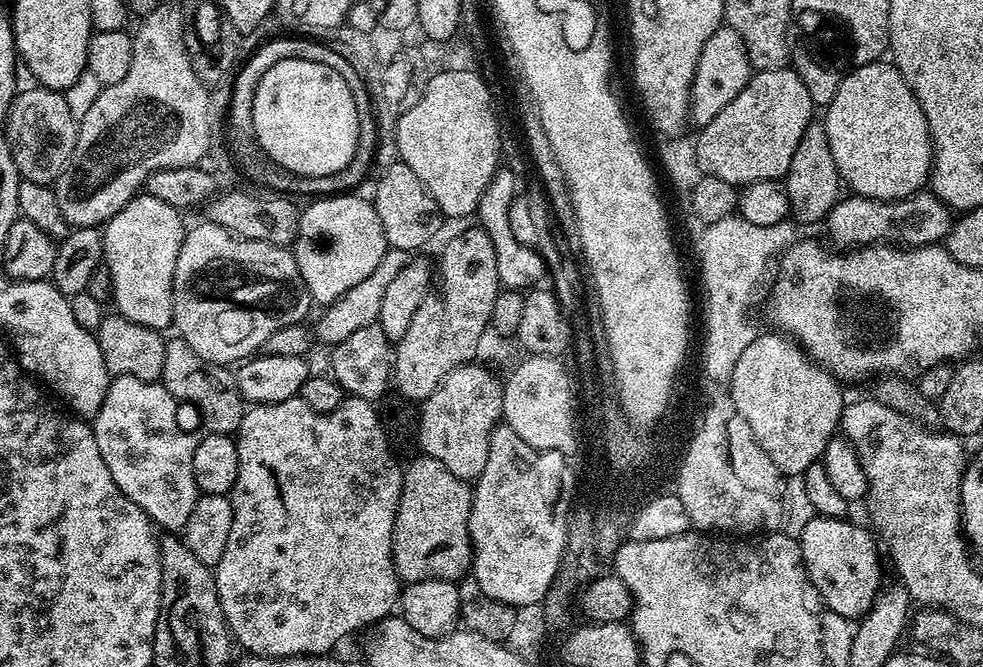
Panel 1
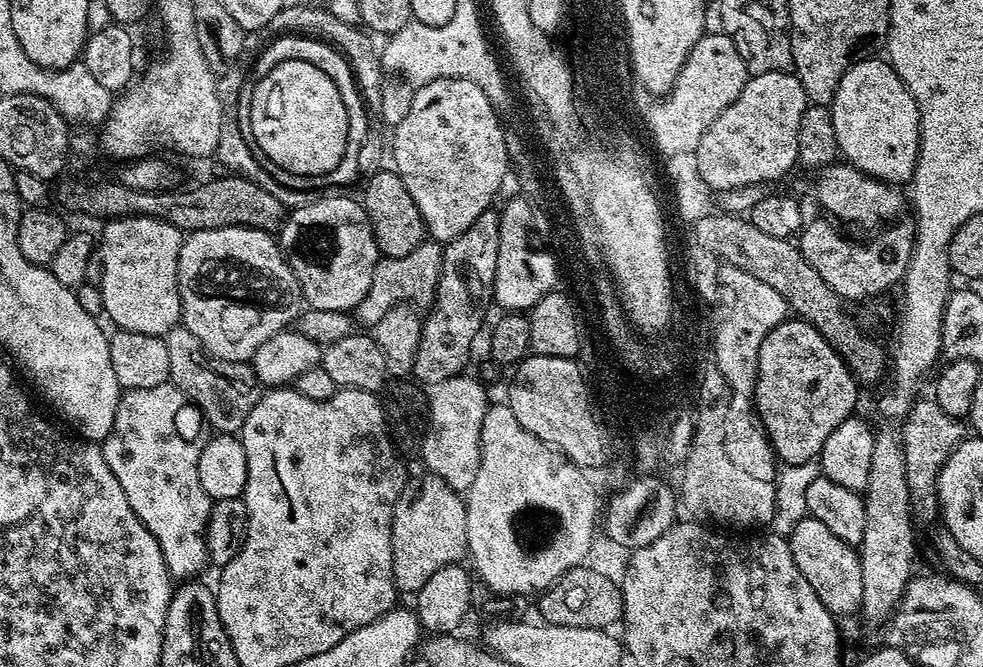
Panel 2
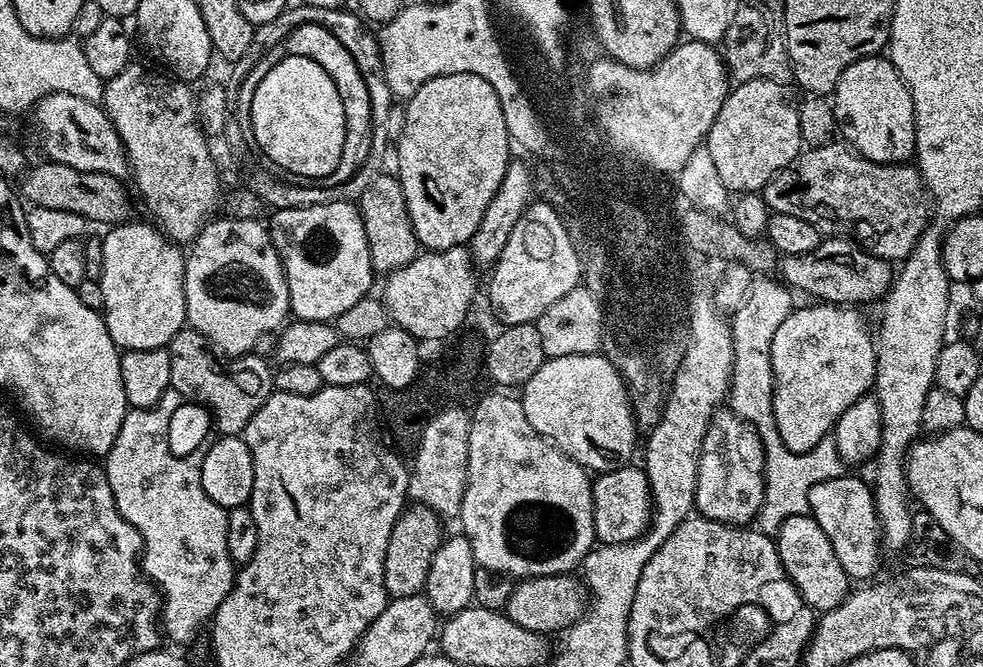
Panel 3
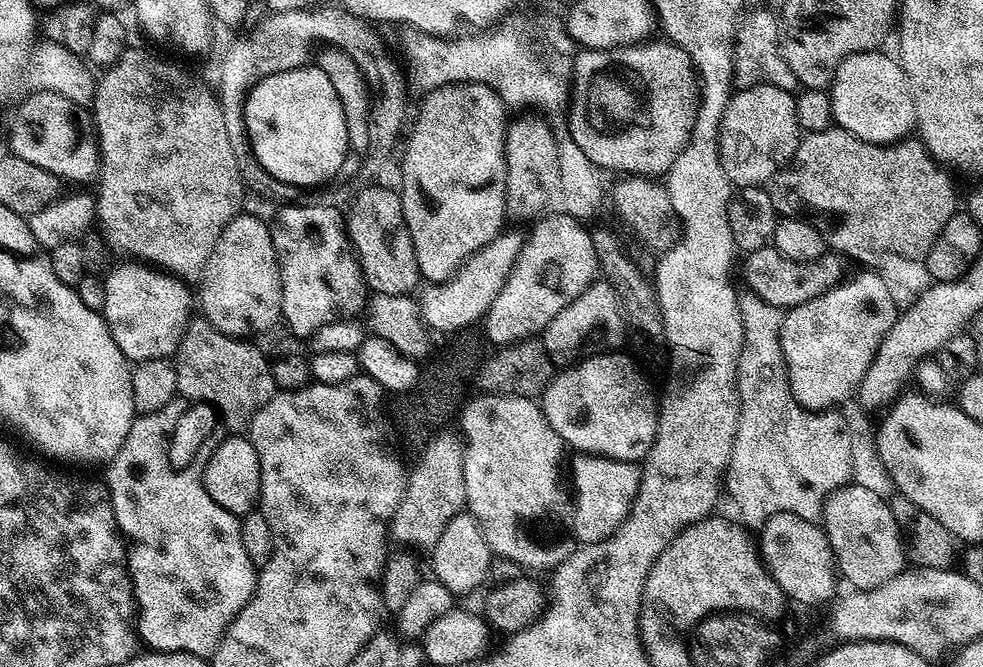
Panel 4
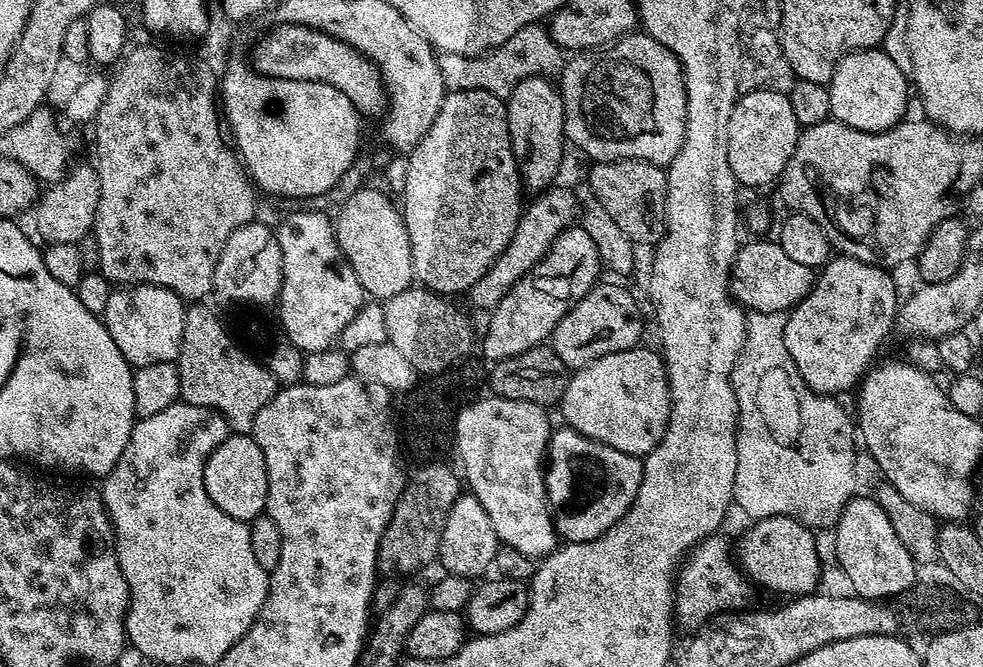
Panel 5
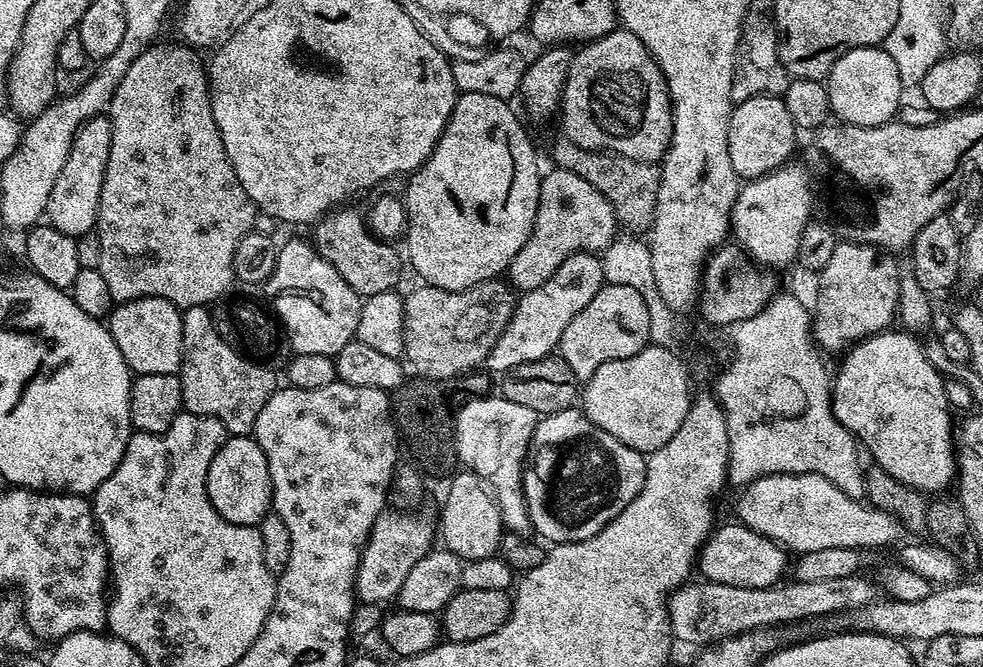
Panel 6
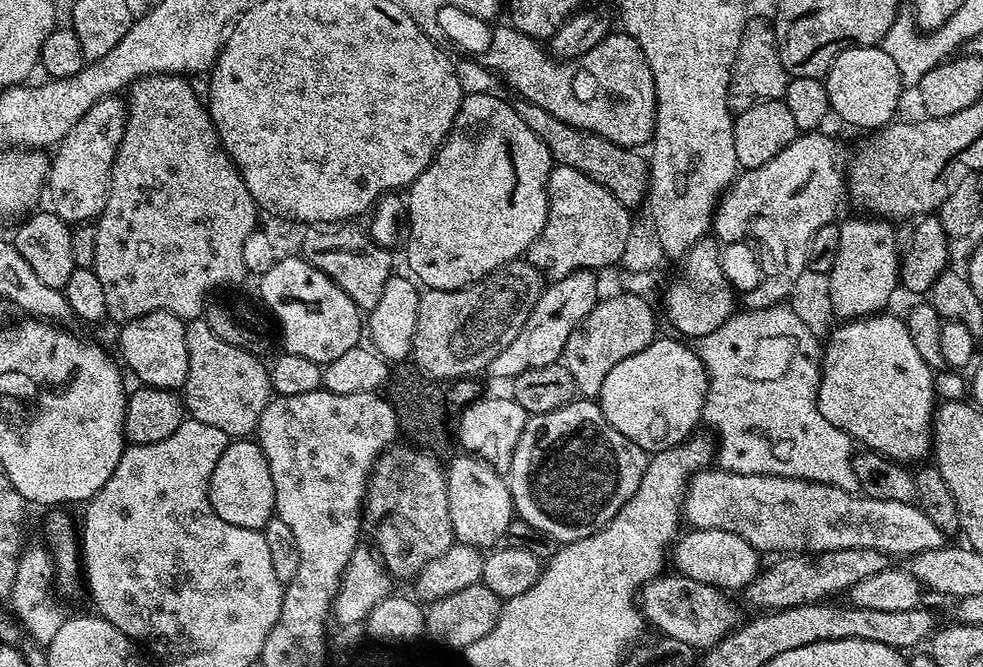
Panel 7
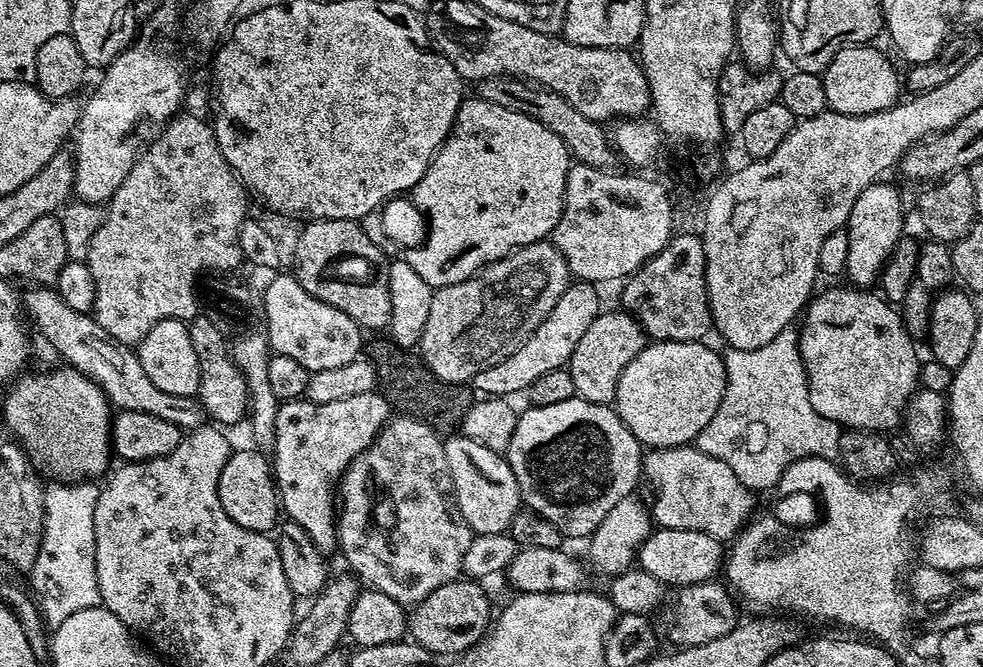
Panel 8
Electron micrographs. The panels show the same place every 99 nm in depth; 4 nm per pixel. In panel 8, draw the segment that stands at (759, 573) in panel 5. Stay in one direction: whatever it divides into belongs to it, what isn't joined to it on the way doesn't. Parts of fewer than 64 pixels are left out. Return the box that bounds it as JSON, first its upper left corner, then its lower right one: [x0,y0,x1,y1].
[638,527,726,586]

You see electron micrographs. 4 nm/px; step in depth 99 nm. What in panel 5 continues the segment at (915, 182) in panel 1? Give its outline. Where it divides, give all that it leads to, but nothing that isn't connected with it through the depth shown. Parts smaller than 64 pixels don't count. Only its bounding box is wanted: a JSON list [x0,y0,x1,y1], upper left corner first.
[828,50,910,132]

